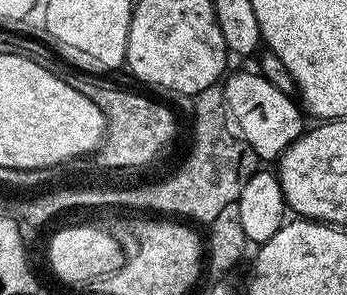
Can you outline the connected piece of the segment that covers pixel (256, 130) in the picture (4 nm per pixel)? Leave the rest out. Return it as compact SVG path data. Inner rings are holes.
M262 73L235 74L229 78L222 83L221 93L227 101L230 121L237 127L250 153L252 150L257 157L274 163L305 133L305 125L303 126L305 114L300 103L288 91L273 85Z

